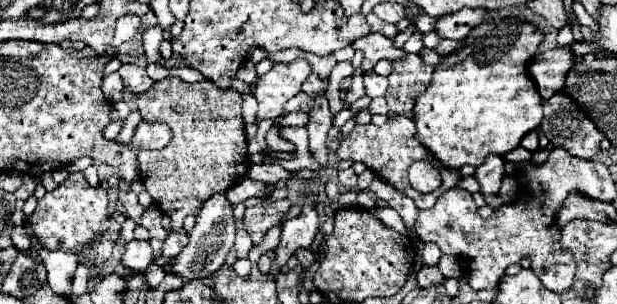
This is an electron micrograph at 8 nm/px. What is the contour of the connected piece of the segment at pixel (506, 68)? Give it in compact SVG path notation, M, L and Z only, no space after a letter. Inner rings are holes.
M494 16L488 22L476 26L468 38L464 38L464 48L456 54L444 58L444 62L458 62L452 68L436 68L430 86L416 98L414 122L416 140L444 166L450 170L460 170L462 166L480 166L490 154L506 156L510 150L518 148L522 138L540 126L544 118L543 103L534 82L526 74L526 64L536 54L542 42L542 30L534 28L516 18Z

